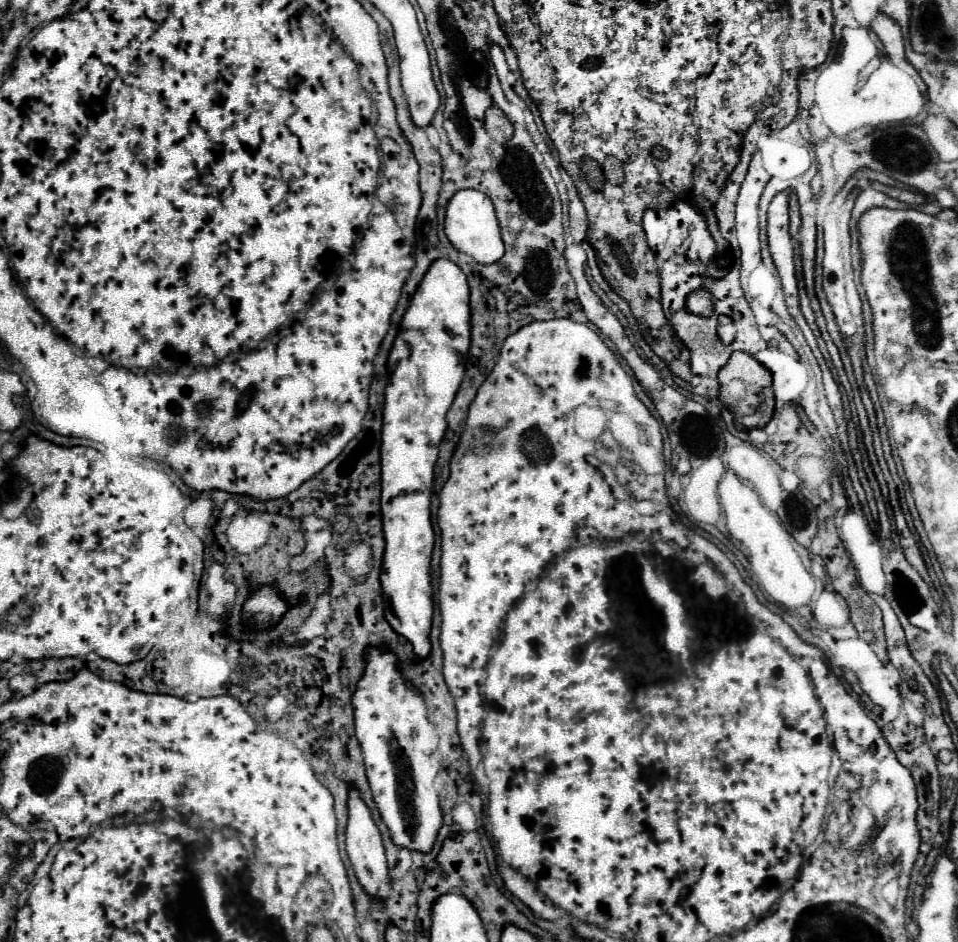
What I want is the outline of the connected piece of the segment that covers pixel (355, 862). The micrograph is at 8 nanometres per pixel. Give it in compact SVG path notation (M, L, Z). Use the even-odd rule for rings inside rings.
M355 787L349 789L349 799L347 799L347 807L349 807L349 821L347 821L347 855L351 859L353 871L359 879L359 883L365 887L367 895L377 897L377 887L381 883L389 883L389 869L387 869L387 859L385 859L385 849L383 849L383 841L381 841L381 833L373 821L373 815L369 811L369 807L365 805L365 801L361 799L359 791Z

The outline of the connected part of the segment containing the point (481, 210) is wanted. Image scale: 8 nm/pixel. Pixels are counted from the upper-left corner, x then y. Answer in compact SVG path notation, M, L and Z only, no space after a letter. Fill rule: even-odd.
M461 189L449 199L445 209L445 235L457 251L471 255L477 263L495 263L505 253L493 203L485 193L475 189Z

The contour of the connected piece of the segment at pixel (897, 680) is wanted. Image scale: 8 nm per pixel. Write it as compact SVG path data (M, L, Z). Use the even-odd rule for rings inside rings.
M859 637L853 639L841 639L841 641L833 641L833 643L825 643L825 653L827 659L833 667L841 667L841 669L851 669L859 681L863 691L869 695L869 699L873 703L877 703L879 707L883 707L883 715L881 719L885 723L893 721L899 715L899 707L901 707L901 697L899 697L899 685L901 685L901 675L899 671L889 663L889 665L881 665L881 661L877 659L877 655L873 653L873 649Z

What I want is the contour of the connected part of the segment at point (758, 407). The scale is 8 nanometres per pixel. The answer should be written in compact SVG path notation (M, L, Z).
M735 351L729 357L729 363L719 371L719 385L721 403L739 417L739 425L743 429L755 429L765 427L769 419L773 417L773 377L767 367L763 367L755 357L751 357L745 351Z

